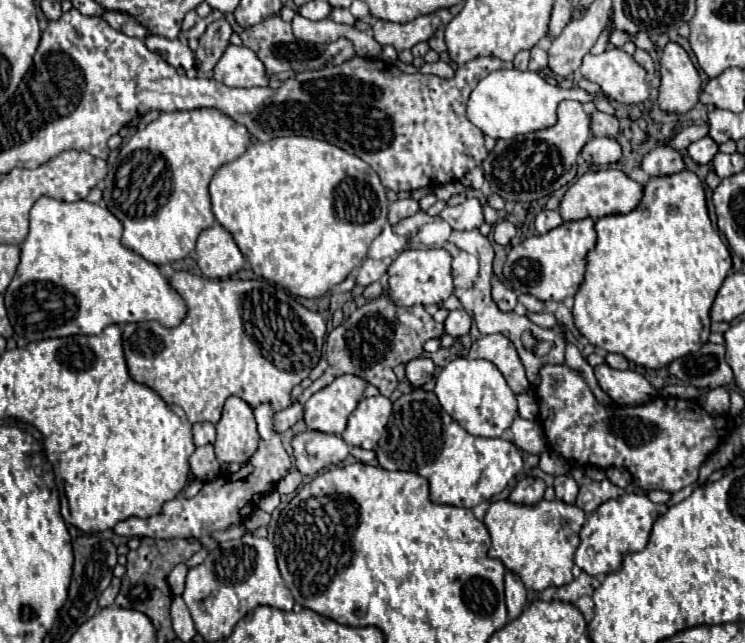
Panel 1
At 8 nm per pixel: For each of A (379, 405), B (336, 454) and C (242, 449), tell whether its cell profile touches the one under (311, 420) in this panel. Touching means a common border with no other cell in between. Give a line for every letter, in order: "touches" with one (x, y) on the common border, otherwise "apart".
A: touches (349, 415)
B: touches (324, 433)
C: apart

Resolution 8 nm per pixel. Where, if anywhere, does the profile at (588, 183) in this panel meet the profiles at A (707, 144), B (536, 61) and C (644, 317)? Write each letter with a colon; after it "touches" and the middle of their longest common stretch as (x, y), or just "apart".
A: apart
B: apart
C: touches (628, 211)

